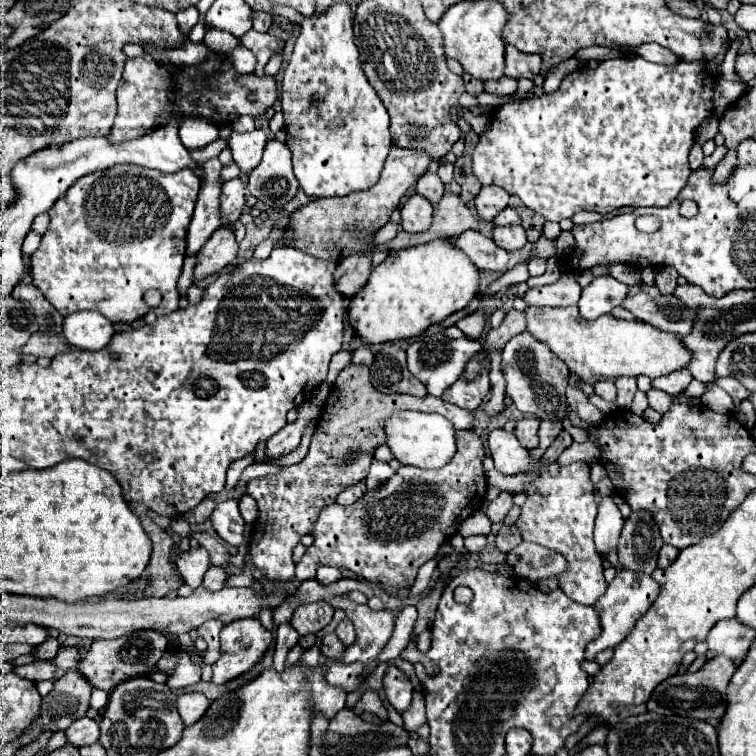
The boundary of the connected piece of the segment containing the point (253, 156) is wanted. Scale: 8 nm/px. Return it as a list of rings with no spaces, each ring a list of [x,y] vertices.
[[[255,128],[253,132],[247,132],[247,134],[233,132],[229,136],[227,144],[229,144],[229,148],[233,152],[233,160],[237,162],[241,172],[249,174],[261,162],[261,154],[267,144],[267,134],[261,128]]]

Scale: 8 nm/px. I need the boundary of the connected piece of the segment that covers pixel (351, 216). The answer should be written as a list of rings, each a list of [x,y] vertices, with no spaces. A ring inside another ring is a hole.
[[[393,146],[385,160],[381,178],[375,186],[363,192],[353,192],[345,198],[319,198],[301,206],[291,216],[291,222],[289,222],[291,232],[285,238],[295,238],[291,246],[301,248],[303,252],[311,252],[313,256],[331,258],[337,262],[343,256],[349,256],[349,252],[367,250],[369,244],[365,238],[375,234],[381,226],[389,222],[391,212],[399,206],[407,190],[415,186],[417,180],[427,172],[431,162],[433,158],[423,150],[409,150],[409,148]]]

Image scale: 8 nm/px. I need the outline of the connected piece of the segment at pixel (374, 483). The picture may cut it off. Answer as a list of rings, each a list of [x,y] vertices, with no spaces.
[[[373,460],[371,468],[369,468],[369,474],[367,474],[367,478],[365,478],[365,482],[367,482],[367,488],[369,488],[369,490],[377,488],[379,484],[387,482],[387,480],[389,480],[393,474],[395,474],[395,470],[393,470],[393,468],[391,468],[387,462]]]

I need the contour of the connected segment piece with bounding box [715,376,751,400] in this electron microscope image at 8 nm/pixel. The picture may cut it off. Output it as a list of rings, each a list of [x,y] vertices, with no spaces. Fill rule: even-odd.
[[[727,376],[727,378],[715,378],[715,384],[721,386],[731,398],[739,398],[739,400],[745,400],[751,392],[743,388],[743,384],[739,380],[735,380],[733,376]]]

